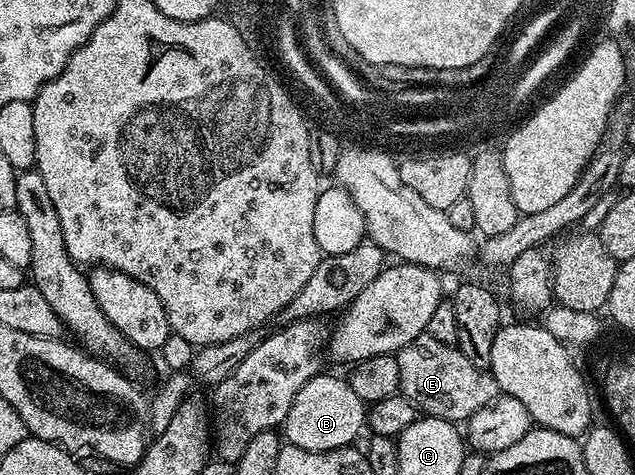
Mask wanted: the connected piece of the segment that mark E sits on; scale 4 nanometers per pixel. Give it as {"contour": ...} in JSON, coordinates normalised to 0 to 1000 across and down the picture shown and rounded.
{"contour":[[[672,701],[657,707],[657,716],[628,737],[625,775],[631,779],[628,827],[652,851],[655,865],[718,893],[734,891],[751,859],[761,859],[789,827],[772,777],[753,779],[723,739],[721,726],[702,728]]]}

